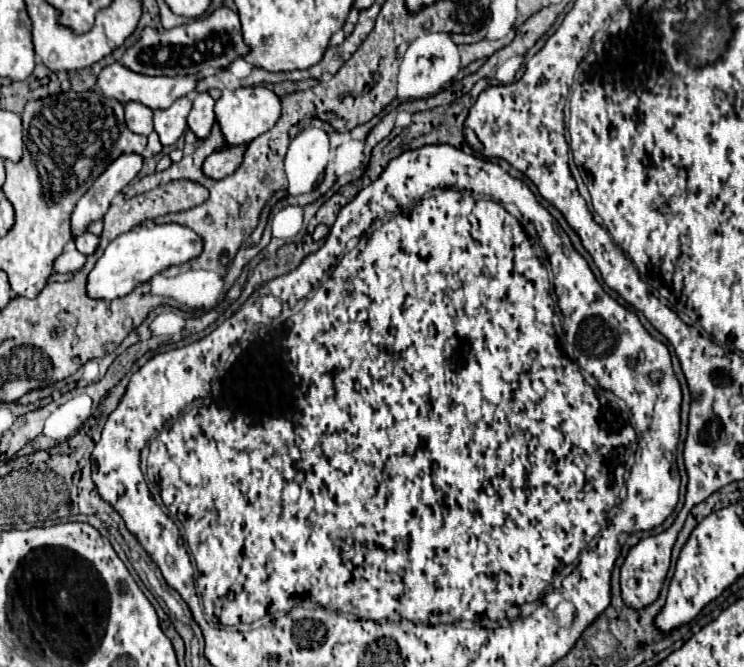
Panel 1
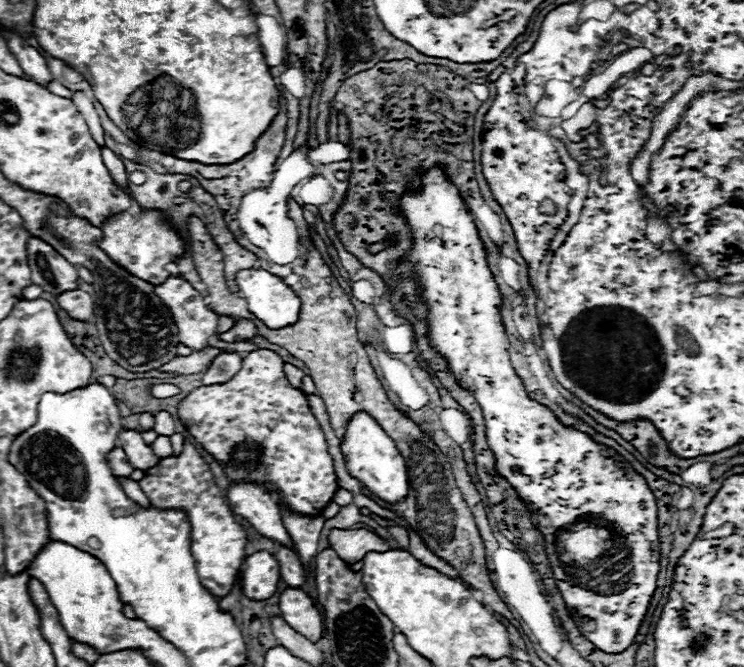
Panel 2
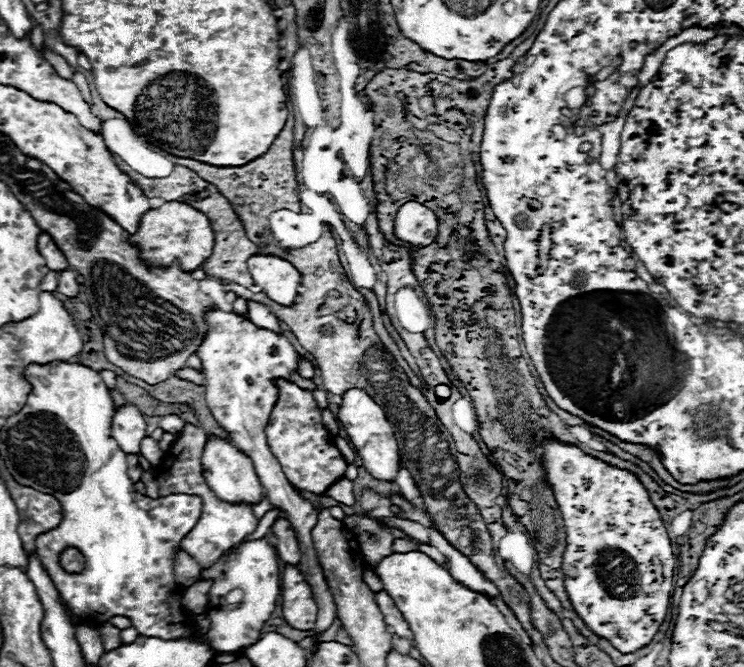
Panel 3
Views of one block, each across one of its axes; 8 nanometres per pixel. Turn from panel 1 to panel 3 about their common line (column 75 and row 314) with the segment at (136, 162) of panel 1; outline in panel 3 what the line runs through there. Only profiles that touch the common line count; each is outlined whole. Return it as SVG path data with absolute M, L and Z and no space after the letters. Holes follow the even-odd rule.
M212 310L206 318L210 324L210 330L198 350L198 356L204 364L204 376L206 376L206 404L212 416L218 420L218 424L230 434L232 444L252 460L254 470L264 486L266 498L270 500L272 506L282 508L282 516L292 524L292 530L296 532L300 552L302 552L298 568L304 574L304 580L308 580L308 584L312 586L312 594L318 606L318 618L312 630L314 632L312 640L320 644L322 642L320 634L326 632L336 620L336 604L334 604L330 586L324 578L324 572L318 564L314 544L312 544L312 528L316 526L318 510L308 500L300 498L294 492L278 460L270 452L266 444L266 436L264 436L268 416L274 404L278 402L278 394L280 394L274 380L282 378L290 382L290 374L298 372L298 352L284 334L274 334L272 330L258 328L250 320L234 312Z

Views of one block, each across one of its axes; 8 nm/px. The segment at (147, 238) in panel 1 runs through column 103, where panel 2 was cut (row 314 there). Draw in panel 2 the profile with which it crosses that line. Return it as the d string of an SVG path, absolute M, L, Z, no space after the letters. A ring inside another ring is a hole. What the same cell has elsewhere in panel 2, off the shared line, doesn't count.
M250 268L236 274L236 284L246 298L248 308L268 328L282 328L298 320L300 298L280 276L262 268Z

